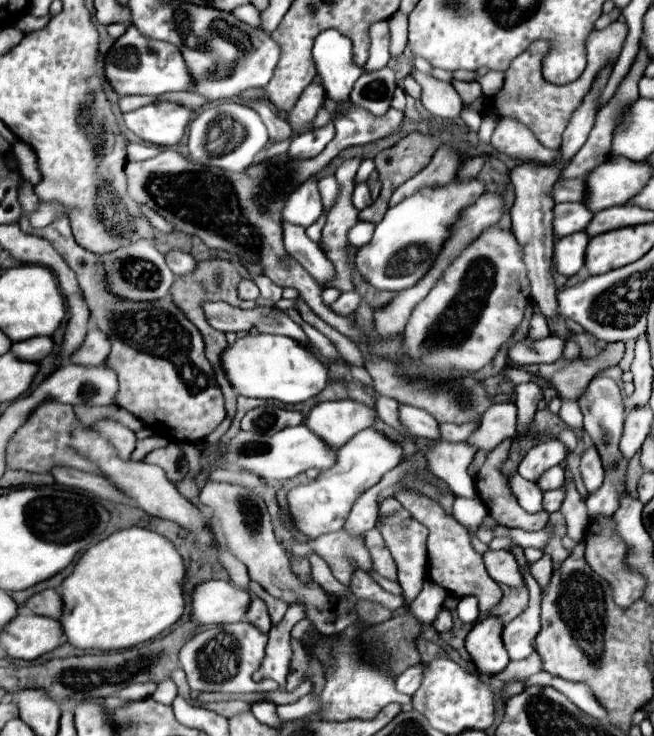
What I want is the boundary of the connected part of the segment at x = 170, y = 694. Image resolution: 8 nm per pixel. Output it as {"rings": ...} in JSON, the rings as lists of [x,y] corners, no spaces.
{"rings":[[[168,677],[168,679],[164,679],[162,683],[158,683],[158,689],[154,691],[154,701],[158,701],[158,703],[164,703],[164,705],[172,705],[172,701],[174,701],[174,697],[176,697],[176,685],[174,685],[174,681]]]}

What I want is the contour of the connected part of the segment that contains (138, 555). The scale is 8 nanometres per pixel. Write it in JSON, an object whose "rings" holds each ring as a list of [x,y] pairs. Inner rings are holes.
{"rings":[[[130,527],[86,549],[74,571],[62,581],[62,631],[78,649],[116,651],[154,639],[174,625],[184,611],[180,583],[184,563],[174,545],[148,529]]]}

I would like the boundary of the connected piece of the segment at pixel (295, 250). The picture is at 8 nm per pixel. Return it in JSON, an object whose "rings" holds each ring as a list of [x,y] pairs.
{"rings":[[[284,223],[284,247],[322,287],[326,287],[326,281],[334,277],[334,265],[330,265],[322,249],[306,237],[302,227]]]}

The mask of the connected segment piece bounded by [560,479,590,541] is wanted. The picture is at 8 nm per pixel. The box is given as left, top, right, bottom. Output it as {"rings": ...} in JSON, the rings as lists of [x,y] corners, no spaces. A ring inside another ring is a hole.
{"rings":[[[566,479],[564,481],[564,489],[566,489],[566,501],[562,503],[562,513],[566,517],[568,523],[568,535],[574,541],[580,541],[586,535],[586,529],[590,525],[590,519],[586,515],[586,505],[580,499],[578,491],[576,491],[575,483],[573,480]]]}

